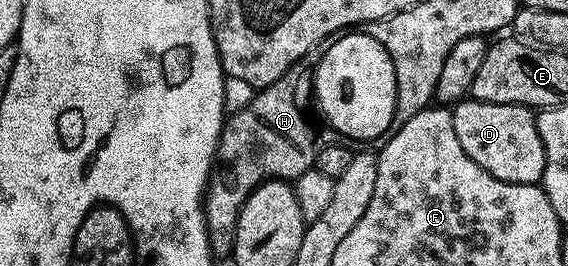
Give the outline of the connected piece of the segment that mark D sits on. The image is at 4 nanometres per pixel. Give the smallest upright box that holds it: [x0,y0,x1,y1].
[452,96,545,186]

